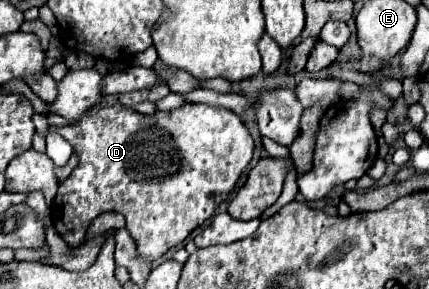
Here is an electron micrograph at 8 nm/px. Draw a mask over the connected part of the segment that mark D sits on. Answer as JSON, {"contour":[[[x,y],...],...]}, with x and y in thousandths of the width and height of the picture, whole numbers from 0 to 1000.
{"contour":[[[429,360],[429,374],[410,374],[410,381],[396,381],[396,388],[364,388],[354,408],[336,401],[336,394],[317,394],[303,374],[247,374],[247,367],[233,367],[224,381],[200,388],[182,415],[182,429],[172,429],[172,436],[131,443],[126,429],[112,429],[112,450],[145,464],[172,505],[172,519],[182,526],[182,554],[186,554],[182,574],[168,588],[168,602],[135,644],[135,671],[131,671],[126,706],[121,706],[121,768],[126,768],[131,803],[145,817],[145,830],[159,851],[177,858],[177,851],[186,851],[200,830],[205,782],[210,782],[210,768],[224,747],[233,747],[242,734],[275,734],[275,740],[284,740],[294,754],[294,796],[303,803],[308,830],[317,837],[322,886],[331,900],[340,900],[340,907],[359,907],[359,900],[378,893],[396,858],[424,844],[448,810],[448,796],[457,796],[462,782],[471,782],[499,740],[499,727],[531,685],[531,671],[550,644],[559,602],[583,567],[587,526],[592,526],[592,484],[587,484],[578,443],[564,429],[564,415],[541,381],[531,381],[531,374],[503,374],[503,367],[480,367],[480,360]]]}

